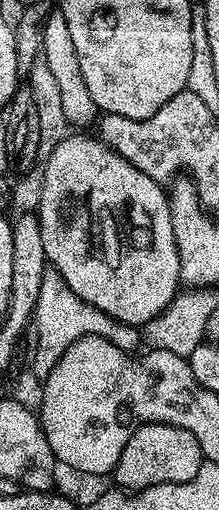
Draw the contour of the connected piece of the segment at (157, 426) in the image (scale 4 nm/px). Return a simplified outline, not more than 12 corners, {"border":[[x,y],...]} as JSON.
{"border":[[142,423],[115,468],[136,493],[191,481],[203,456],[187,429]]}

